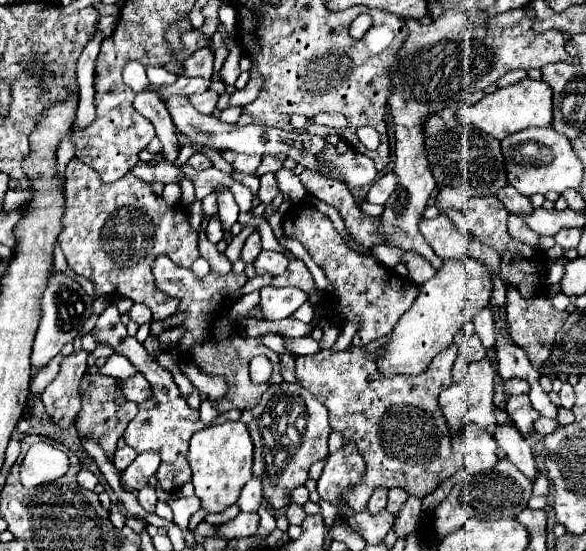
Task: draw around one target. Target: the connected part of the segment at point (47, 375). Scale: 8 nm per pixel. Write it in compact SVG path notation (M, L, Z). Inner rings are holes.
M59 353L59 355L55 355L53 357L53 361L49 361L45 367L41 367L37 373L35 373L35 377L33 377L33 381L31 381L31 393L43 393L43 389L53 381L53 377L59 373L59 361L63 359L63 355Z

